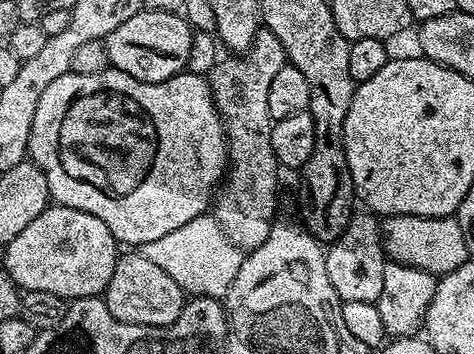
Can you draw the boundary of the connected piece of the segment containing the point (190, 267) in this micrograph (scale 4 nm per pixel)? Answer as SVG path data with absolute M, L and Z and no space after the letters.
M212 213L194 217L194 221L186 221L182 229L174 229L174 233L166 233L166 237L158 237L158 241L150 241L138 250L142 257L154 261L158 269L170 273L170 277L174 277L189 296L205 295L218 300L223 300L230 285L234 285L234 277L238 277L238 269L245 256L245 252L232 244Z

